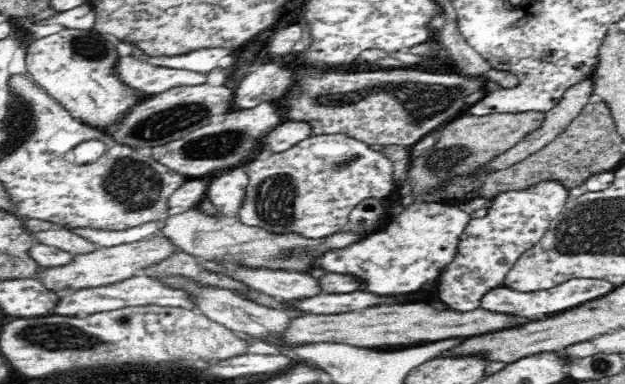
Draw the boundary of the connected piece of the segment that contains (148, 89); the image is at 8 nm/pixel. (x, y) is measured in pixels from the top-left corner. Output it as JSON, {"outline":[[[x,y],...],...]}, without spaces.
{"outline":[[[119,56],[116,74],[142,98],[150,98],[165,91],[205,84],[210,73],[201,74],[179,69],[159,67],[137,57]]]}

